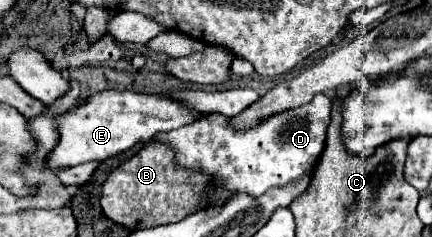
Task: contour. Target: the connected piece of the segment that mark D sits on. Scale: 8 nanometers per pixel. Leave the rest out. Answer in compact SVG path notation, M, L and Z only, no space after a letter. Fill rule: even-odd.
M315 95L311 103L281 111L281 115L271 115L271 119L261 119L251 129L235 129L231 117L211 113L197 117L193 123L179 129L159 133L153 141L169 145L175 151L179 167L199 171L211 179L221 179L221 187L231 193L259 197L271 187L285 187L287 183L297 183L303 175L313 173L325 149L329 113L331 99L327 95ZM269 127L273 135L269 135Z

